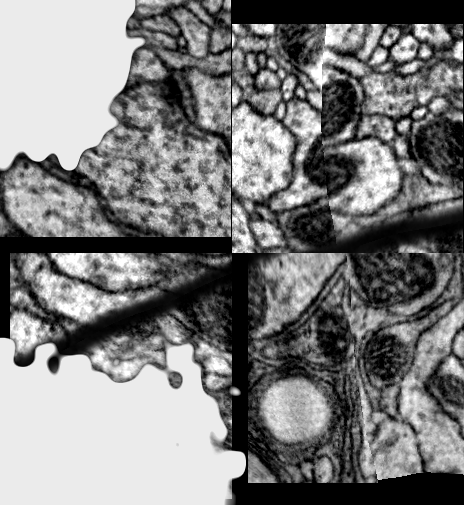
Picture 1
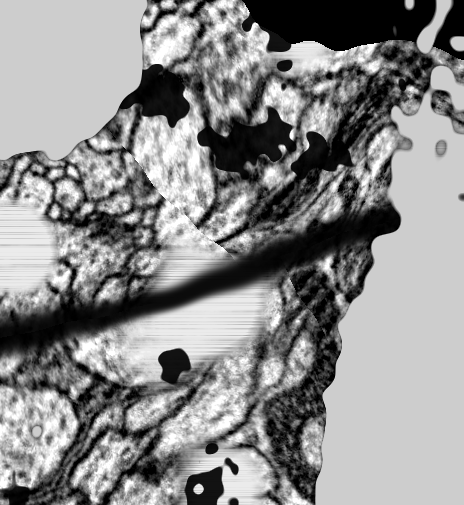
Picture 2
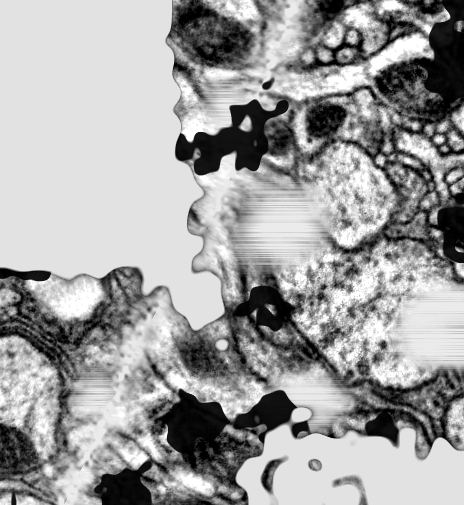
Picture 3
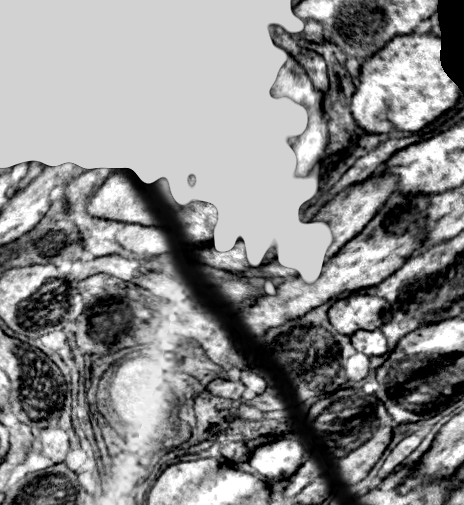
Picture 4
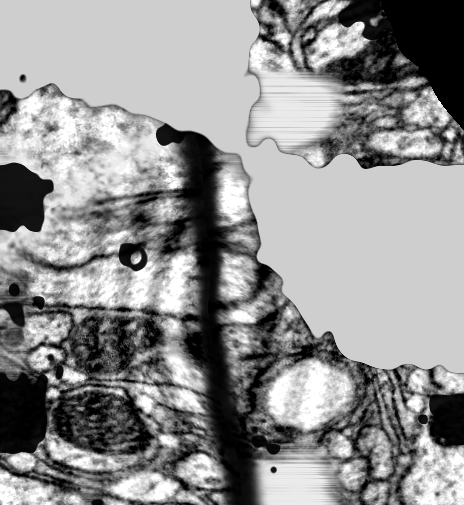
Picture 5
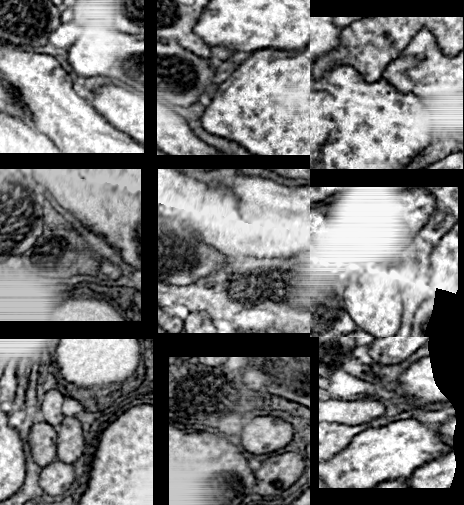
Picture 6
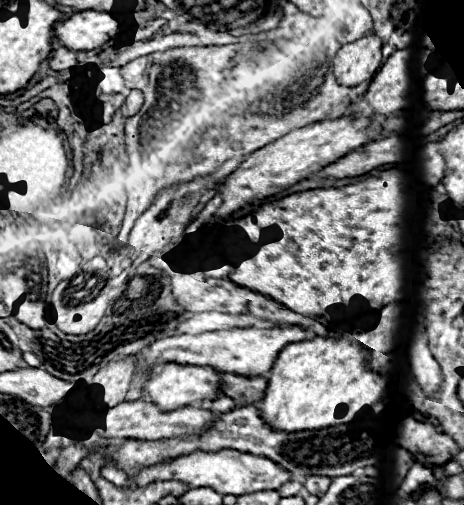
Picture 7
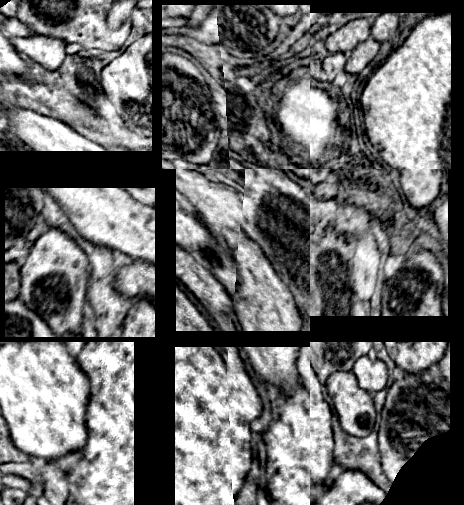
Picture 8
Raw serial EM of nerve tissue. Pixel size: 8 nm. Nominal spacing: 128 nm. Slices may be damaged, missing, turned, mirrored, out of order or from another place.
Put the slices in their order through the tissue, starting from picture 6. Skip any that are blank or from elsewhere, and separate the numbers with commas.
6, 1, 8, 3, 5, 4, 7, 2

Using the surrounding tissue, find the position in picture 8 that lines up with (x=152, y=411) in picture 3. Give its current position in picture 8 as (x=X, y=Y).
(x=333, y=222)

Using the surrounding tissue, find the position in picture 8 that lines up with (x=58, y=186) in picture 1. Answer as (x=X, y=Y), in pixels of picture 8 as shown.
(x=278, y=456)

